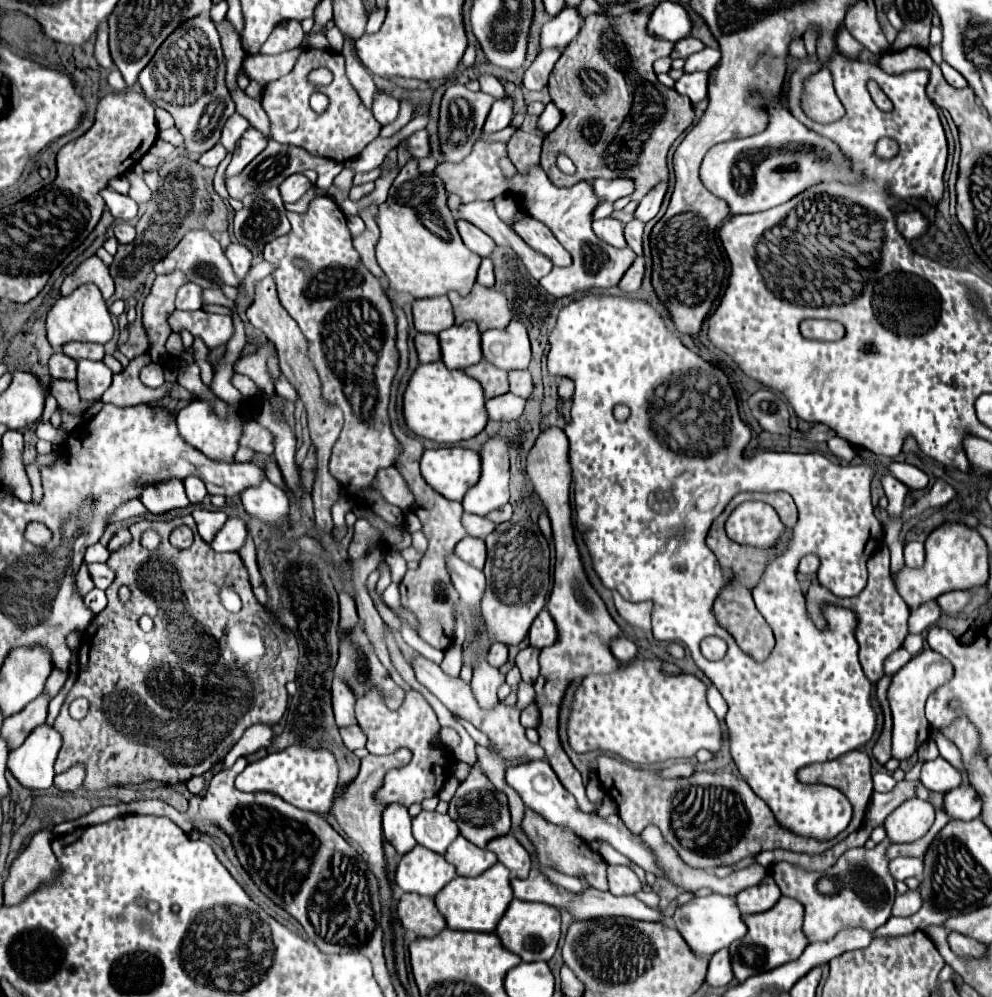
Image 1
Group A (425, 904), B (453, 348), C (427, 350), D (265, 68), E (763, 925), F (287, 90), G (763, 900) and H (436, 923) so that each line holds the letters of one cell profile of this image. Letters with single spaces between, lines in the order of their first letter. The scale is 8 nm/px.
A H
B
C
D
E
F
G

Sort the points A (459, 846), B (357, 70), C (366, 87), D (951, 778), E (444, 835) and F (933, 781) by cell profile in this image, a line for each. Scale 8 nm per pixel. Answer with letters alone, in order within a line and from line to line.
A
B C
D F
E

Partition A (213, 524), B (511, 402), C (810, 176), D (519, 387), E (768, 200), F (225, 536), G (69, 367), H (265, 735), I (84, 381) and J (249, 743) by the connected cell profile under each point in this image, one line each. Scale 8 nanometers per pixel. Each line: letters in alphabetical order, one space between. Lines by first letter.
A
B
C E
D
F
G
H J
I

